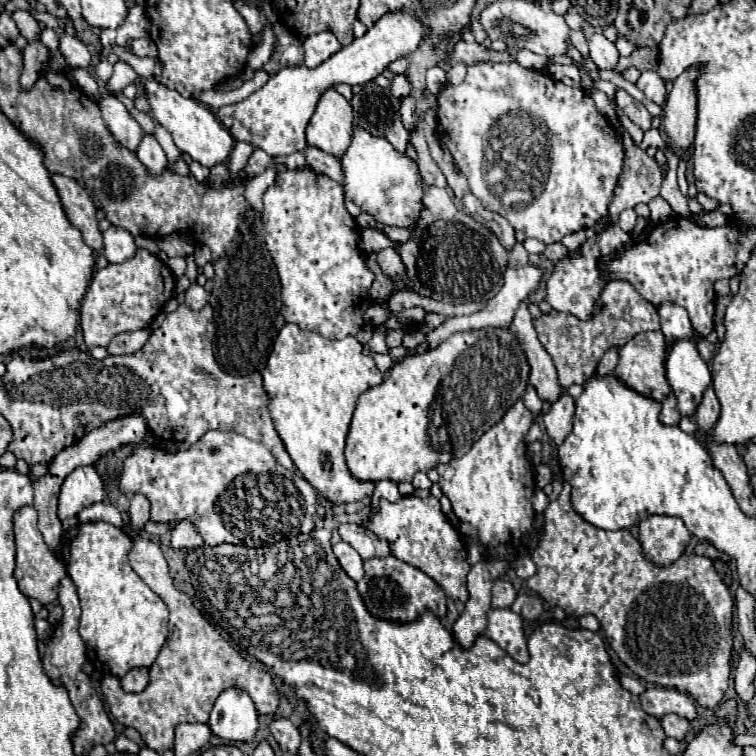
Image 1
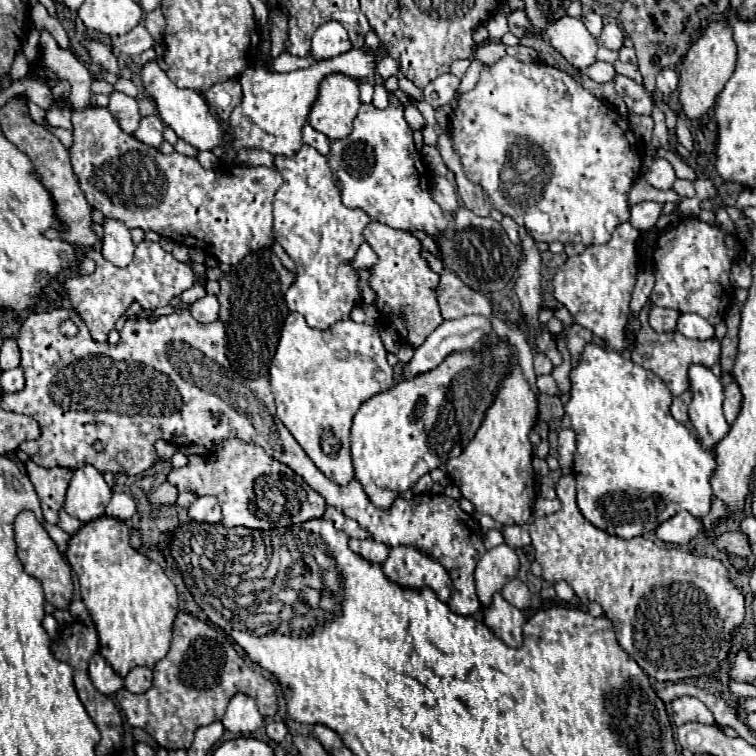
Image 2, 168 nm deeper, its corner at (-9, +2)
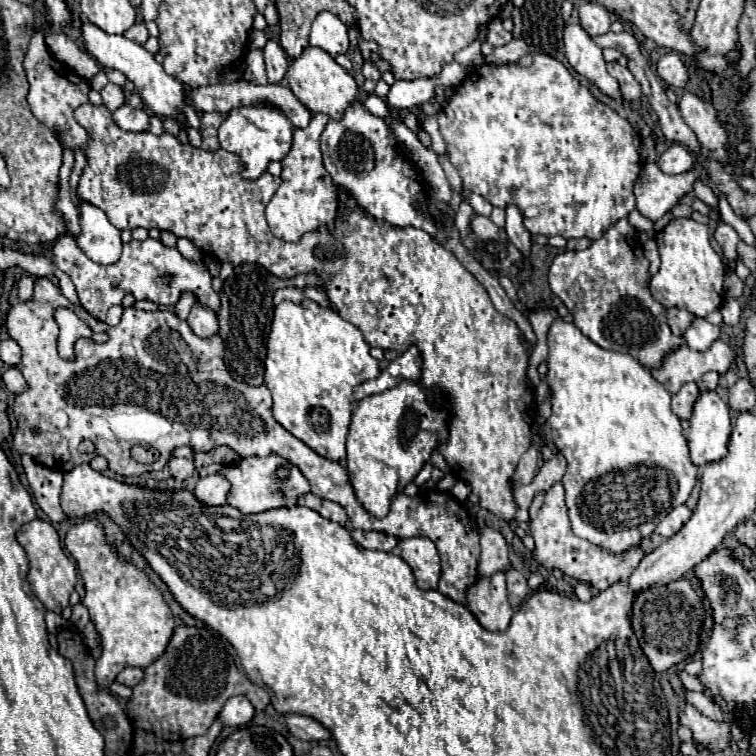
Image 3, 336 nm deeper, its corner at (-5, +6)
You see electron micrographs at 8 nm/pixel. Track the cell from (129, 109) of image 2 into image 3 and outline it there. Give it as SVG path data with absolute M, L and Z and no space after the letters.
M107 84L103 90L101 90L101 96L103 96L103 104L115 112L119 106L125 104L125 96L123 96L123 88L117 86L117 84Z

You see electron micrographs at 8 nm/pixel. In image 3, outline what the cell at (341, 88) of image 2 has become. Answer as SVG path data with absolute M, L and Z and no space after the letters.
M309 46L297 60L291 62L287 70L287 82L297 100L303 102L311 114L327 114L331 120L343 118L345 108L355 100L359 92L355 78L343 70L327 52L313 46Z

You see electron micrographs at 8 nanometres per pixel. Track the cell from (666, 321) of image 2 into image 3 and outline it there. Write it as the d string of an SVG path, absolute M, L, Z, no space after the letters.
M669 308L667 310L667 324L671 326L671 332L675 336L681 336L685 332L685 328L691 324L695 316L687 310L679 310L679 308Z

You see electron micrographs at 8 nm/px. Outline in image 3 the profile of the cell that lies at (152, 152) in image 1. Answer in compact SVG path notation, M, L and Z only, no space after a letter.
M123 104L119 110L115 110L113 120L121 130L129 130L129 132L149 130L149 114L145 110L131 108L129 104Z

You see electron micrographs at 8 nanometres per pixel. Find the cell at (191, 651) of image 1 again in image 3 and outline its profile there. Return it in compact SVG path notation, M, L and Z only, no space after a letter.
M177 626L173 632L173 638L161 658L157 658L149 666L149 676L139 682L133 688L133 696L127 702L127 716L131 718L131 724L141 730L153 732L157 738L167 740L167 742L183 742L191 736L205 734L211 726L211 722L219 716L223 704L227 698L245 694L249 702L253 704L255 710L265 710L269 704L269 694L261 686L253 684L237 666L235 660L231 658L229 650L225 644L221 644L221 636L209 632L207 628L195 628L195 626Z

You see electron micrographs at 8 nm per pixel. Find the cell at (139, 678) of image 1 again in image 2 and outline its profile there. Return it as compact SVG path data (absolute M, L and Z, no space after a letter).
M133 668L127 676L125 676L125 688L129 692L135 692L135 694L141 694L141 692L147 692L151 688L151 682L153 682L153 672L149 668Z

